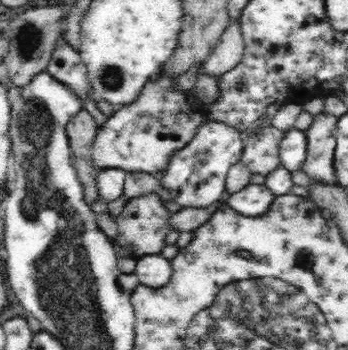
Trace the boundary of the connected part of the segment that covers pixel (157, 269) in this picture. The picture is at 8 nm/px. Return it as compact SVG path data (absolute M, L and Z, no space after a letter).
M146 254L135 258L135 270L133 271L140 284L150 287L162 287L166 285L172 275L171 261L162 254Z

